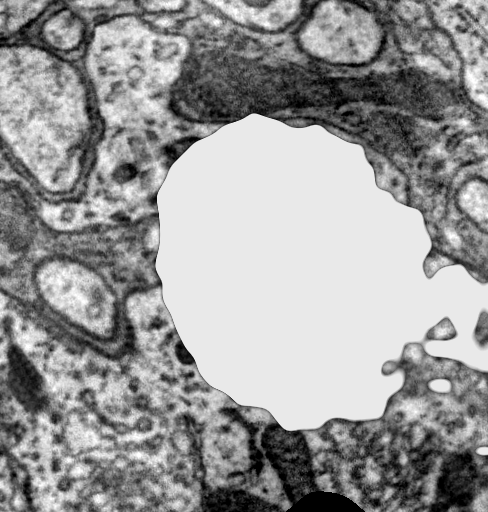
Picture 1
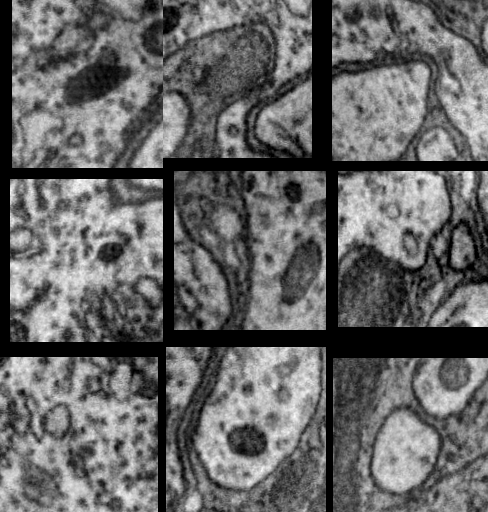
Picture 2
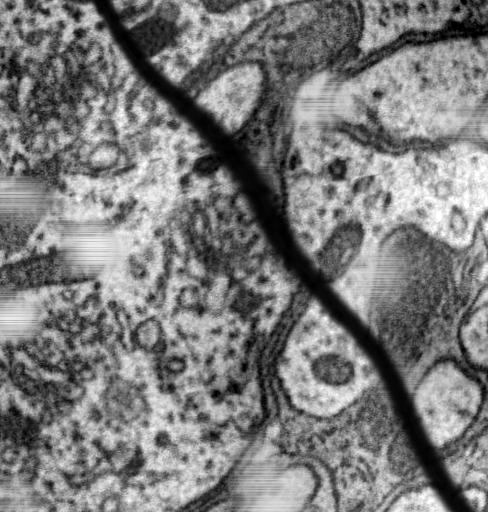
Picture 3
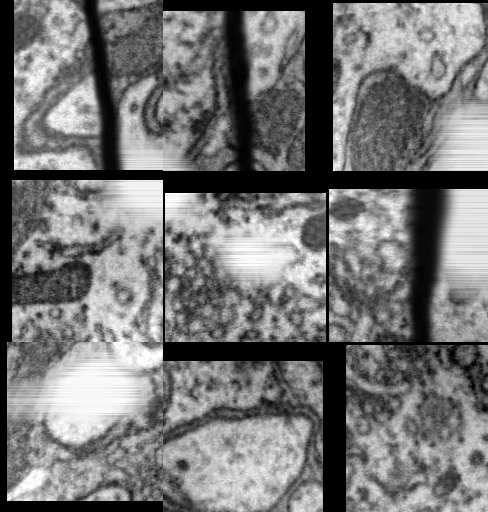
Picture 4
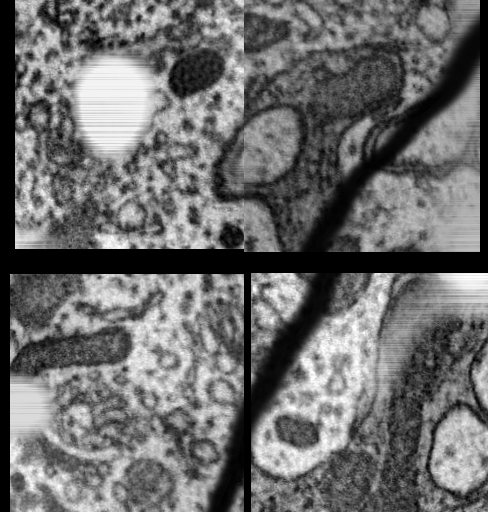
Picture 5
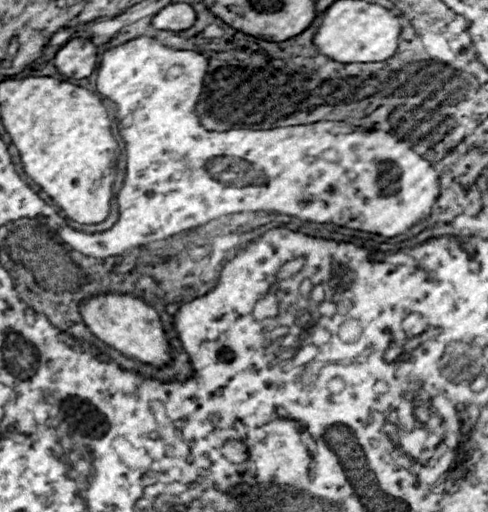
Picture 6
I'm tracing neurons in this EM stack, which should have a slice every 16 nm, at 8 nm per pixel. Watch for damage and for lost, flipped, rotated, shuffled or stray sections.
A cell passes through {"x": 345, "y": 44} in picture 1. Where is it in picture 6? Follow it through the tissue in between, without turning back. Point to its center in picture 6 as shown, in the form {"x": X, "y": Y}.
{"x": 354, "y": 30}

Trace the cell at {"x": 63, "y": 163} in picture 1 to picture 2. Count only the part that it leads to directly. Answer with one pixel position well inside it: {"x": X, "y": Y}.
{"x": 367, "y": 118}

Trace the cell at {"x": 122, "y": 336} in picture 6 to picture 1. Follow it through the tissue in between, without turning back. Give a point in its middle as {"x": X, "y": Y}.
{"x": 77, "y": 292}

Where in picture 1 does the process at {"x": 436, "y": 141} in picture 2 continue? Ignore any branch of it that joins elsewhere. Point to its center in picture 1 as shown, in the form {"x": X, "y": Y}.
{"x": 64, "y": 30}

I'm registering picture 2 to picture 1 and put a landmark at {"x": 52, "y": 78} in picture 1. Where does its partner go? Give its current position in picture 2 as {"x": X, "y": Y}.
{"x": 391, "y": 132}

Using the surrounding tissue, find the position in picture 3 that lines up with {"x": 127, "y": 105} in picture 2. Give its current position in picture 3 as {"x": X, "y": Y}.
{"x": 181, "y": 62}

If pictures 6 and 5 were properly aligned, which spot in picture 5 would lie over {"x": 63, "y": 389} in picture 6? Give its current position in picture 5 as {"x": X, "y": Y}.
{"x": 228, "y": 61}

